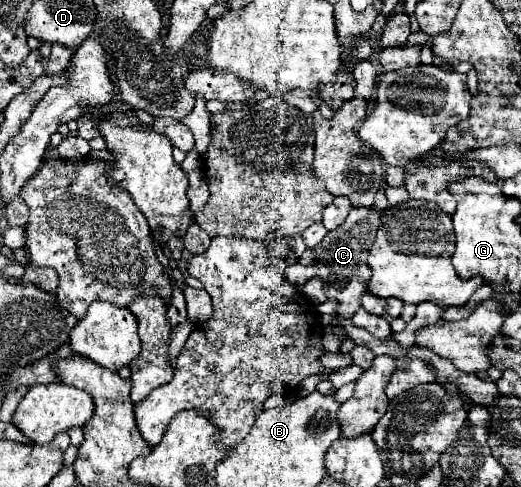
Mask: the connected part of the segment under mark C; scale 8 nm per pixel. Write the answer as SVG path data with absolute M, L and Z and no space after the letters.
M351 209L345 223L329 233L321 245L315 247L317 253L317 265L315 265L315 275L323 279L323 289L327 299L337 301L337 311L335 311L335 321L331 323L333 329L325 331L321 341L325 351L329 353L339 353L341 343L349 337L347 331L343 329L343 321L351 319L355 315L355 311L361 307L359 305L359 297L365 293L365 281L369 279L369 271L367 271L367 255L369 255L369 247L373 245L375 233L381 225L381 213L373 211L373 209Z

